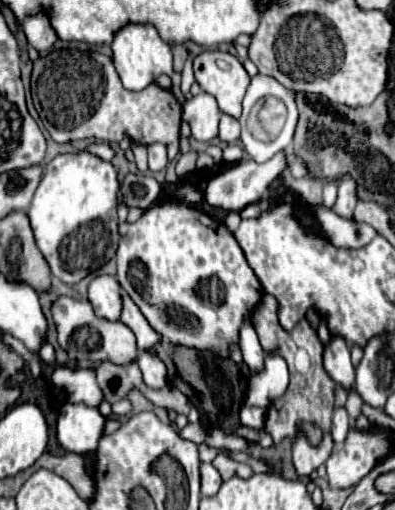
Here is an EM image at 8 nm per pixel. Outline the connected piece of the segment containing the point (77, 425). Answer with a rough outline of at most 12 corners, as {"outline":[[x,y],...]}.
{"outline":[[66,403],[58,413],[64,449],[90,455],[106,419],[98,407]]}

